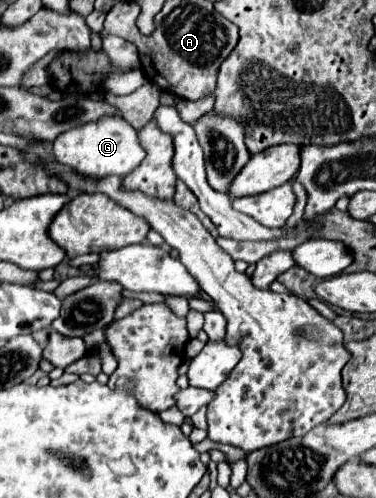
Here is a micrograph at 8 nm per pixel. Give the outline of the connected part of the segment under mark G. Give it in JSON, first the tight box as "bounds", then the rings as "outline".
{"bounds":[53,117,145,177],"outline":[[[103,117],[101,121],[93,121],[89,125],[79,125],[77,129],[69,129],[69,133],[61,133],[53,141],[53,155],[63,165],[77,169],[83,175],[105,177],[105,175],[127,175],[131,173],[145,157],[145,149],[139,143],[137,131],[121,117]]]}

